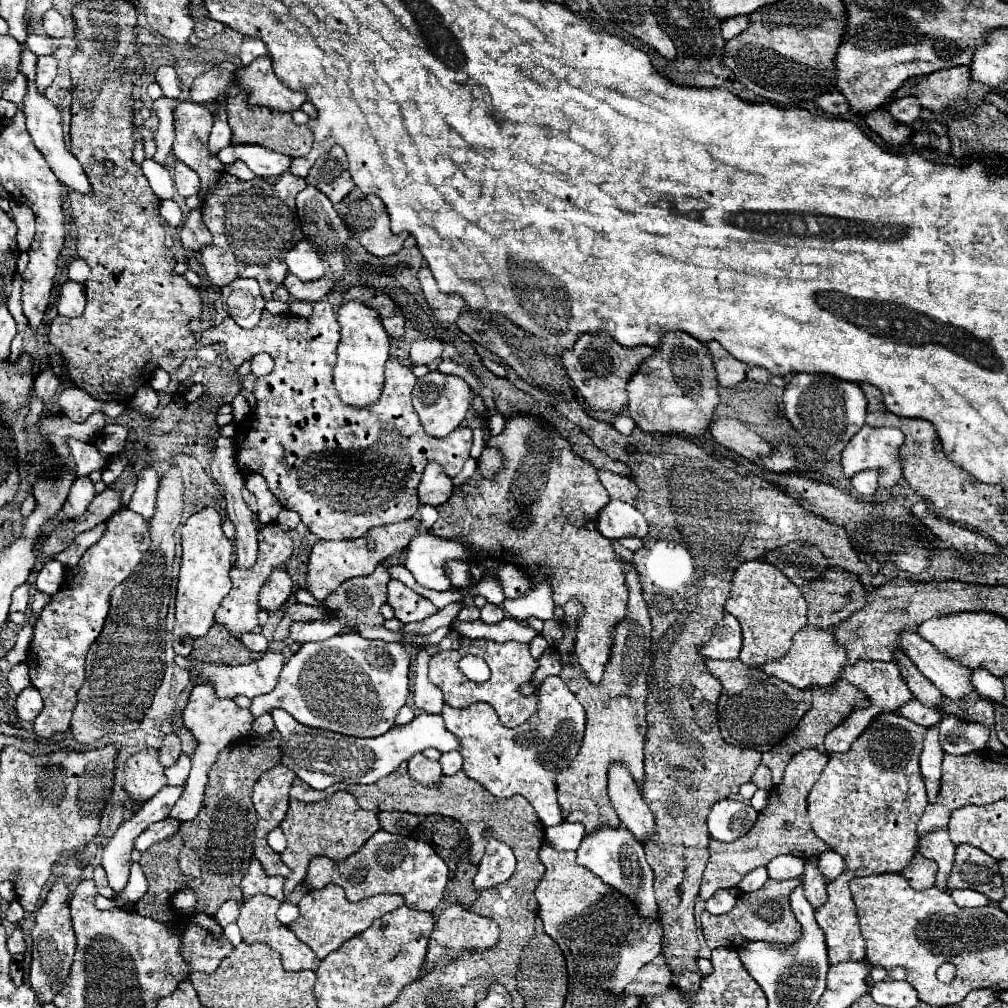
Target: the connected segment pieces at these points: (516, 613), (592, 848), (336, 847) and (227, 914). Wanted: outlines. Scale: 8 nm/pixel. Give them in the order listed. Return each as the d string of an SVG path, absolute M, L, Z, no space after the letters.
M534 582L534 590L524 594L524 598L518 600L504 600L504 610L514 618L514 620L526 620L530 616L540 618L540 620L550 620L552 618L552 608L554 608L554 600L552 594L544 592L544 584Z
M602 826L600 830L596 830L594 834L584 836L580 848L576 850L578 856L578 864L584 868L590 868L596 876L600 876L608 886L616 888L618 892L622 892L624 896L628 896L636 906L638 906L638 914L642 916L644 922L652 924L656 920L658 914L658 904L654 898L654 874L650 864L646 862L644 856L644 846L640 842L636 842L636 838L632 838L632 834L624 828L608 828Z
M336 792L330 798L314 804L304 804L292 798L280 828L286 834L286 840L318 840L318 852L324 852L324 856L332 860L344 860L354 854L374 832L380 830L380 822L376 812L362 810L352 794Z
M226 902L218 912L216 912L216 920L220 926L228 926L230 922L234 922L238 916L240 916L240 906L238 902Z

